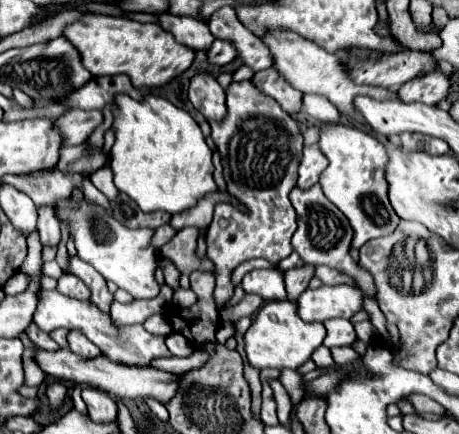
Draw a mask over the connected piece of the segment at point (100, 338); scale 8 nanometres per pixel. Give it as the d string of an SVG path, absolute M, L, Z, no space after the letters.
M39 290L39 302L37 302L37 310L33 314L33 322L45 330L51 332L53 328L67 328L67 330L81 330L93 344L97 344L107 358L111 358L113 362L119 364L127 364L127 366L149 366L149 362L153 358L161 358L161 356L169 356L169 350L165 346L165 336L155 336L149 334L141 324L135 326L125 326L125 328L117 328L111 322L111 316L103 314L97 306L91 306L91 302L79 302L75 298L63 296L57 290Z

